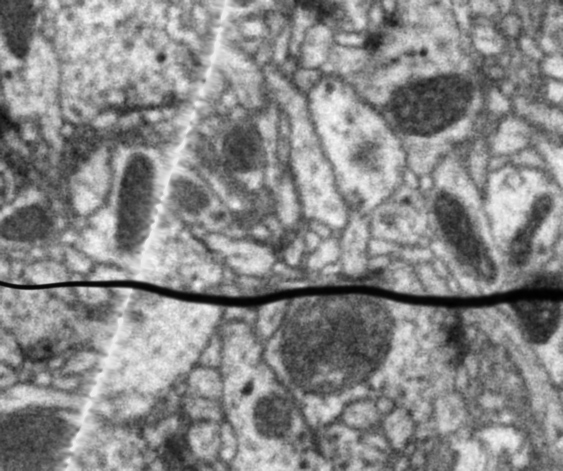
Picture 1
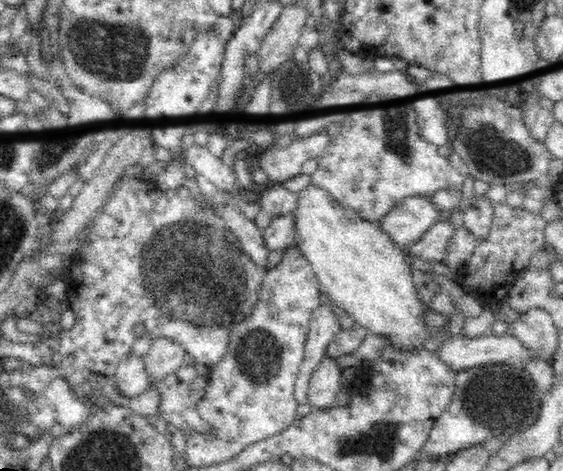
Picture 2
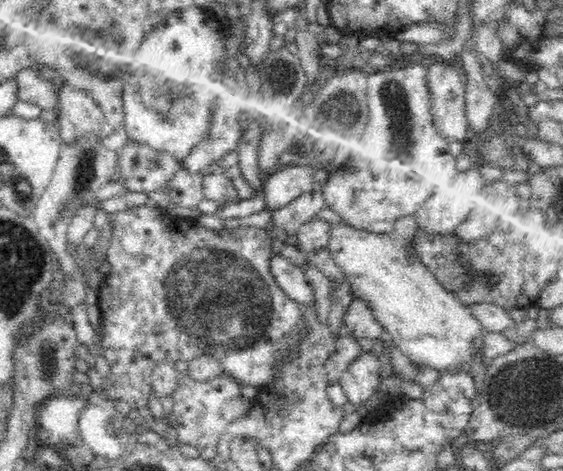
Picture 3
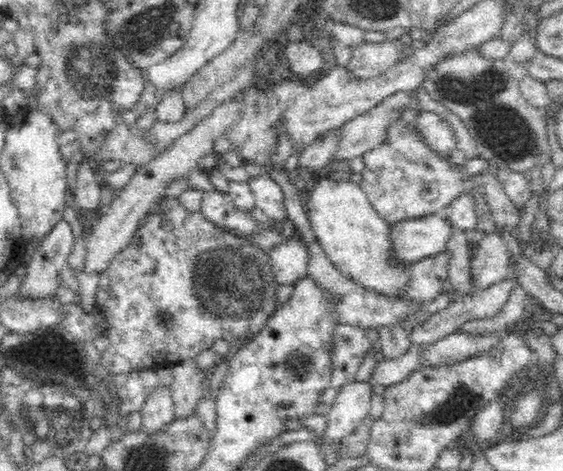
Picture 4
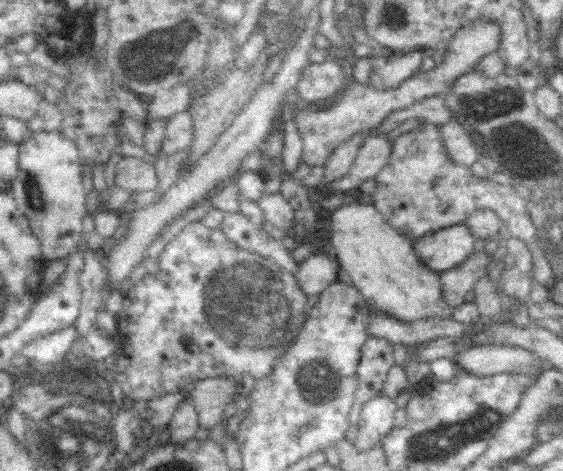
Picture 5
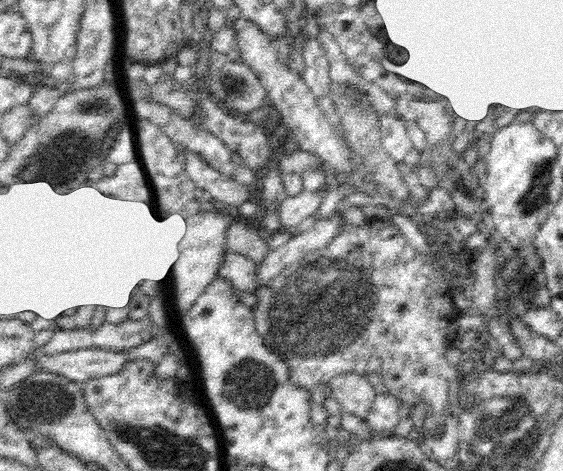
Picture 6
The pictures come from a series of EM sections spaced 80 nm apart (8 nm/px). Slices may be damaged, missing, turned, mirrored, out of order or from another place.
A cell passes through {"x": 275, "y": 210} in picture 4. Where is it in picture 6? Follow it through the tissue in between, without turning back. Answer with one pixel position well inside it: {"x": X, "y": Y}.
{"x": 294, "y": 210}

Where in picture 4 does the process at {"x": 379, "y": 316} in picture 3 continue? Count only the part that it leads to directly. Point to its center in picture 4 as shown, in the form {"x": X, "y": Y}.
{"x": 340, "y": 214}

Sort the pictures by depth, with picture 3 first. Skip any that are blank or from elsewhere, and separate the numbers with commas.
3, 1, 2, 6, 5, 4

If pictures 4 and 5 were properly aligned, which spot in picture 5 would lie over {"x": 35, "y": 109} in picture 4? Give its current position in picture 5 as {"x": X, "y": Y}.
{"x": 48, "y": 136}

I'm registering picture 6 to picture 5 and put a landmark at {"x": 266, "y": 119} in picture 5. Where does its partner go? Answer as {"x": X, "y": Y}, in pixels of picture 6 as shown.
{"x": 302, "y": 121}

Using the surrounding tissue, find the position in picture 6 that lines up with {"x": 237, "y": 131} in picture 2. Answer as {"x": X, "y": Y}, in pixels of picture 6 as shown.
{"x": 283, "y": 167}

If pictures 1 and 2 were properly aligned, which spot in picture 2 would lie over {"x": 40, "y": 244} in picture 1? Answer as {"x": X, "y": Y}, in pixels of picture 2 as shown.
{"x": 494, "y": 178}

